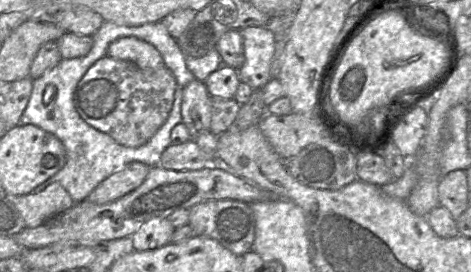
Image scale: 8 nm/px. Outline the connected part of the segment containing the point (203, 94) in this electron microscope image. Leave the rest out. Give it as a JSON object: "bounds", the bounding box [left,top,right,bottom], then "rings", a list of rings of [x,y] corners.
{"bounds":[182,79,212,139],"rings":[[[194,79],[183,92],[182,123],[188,128],[191,139],[209,131],[212,119],[212,96],[205,82]]]}

